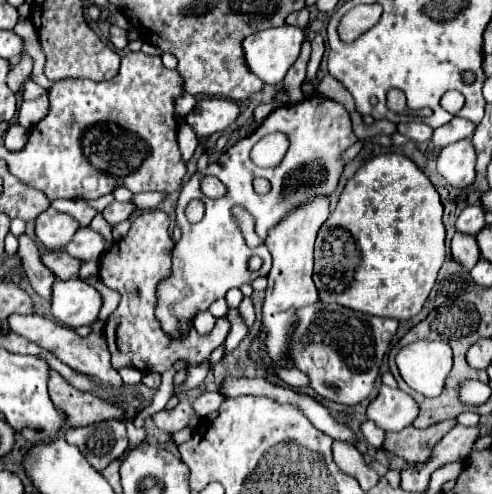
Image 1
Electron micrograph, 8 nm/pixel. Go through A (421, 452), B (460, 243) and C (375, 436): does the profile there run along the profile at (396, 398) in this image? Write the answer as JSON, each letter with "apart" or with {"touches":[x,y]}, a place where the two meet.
{"A":{"touches":[398,430]},"B":"apart","C":{"touches":[376,424]}}

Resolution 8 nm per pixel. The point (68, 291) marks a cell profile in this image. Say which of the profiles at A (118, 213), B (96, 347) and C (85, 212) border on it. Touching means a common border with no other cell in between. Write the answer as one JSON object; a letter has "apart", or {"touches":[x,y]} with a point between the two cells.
{"A":"apart","B":{"touches":[63,324]},"C":"apart"}

